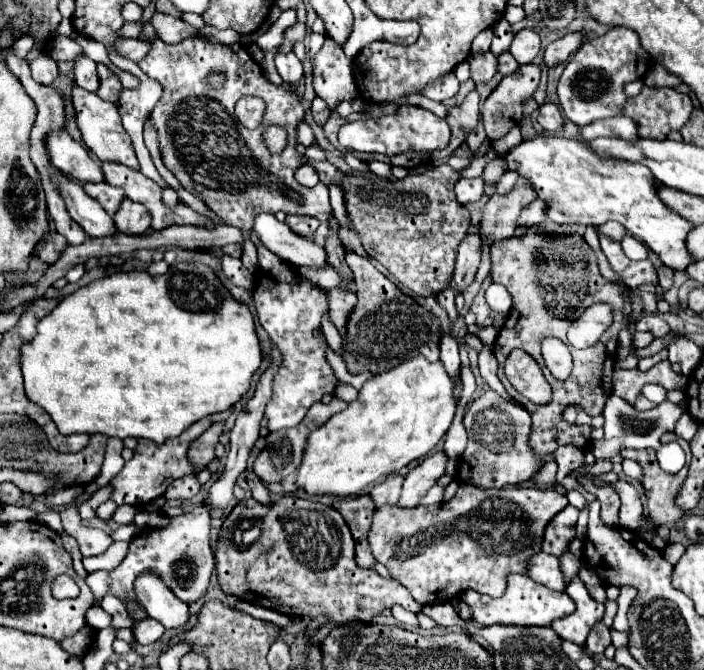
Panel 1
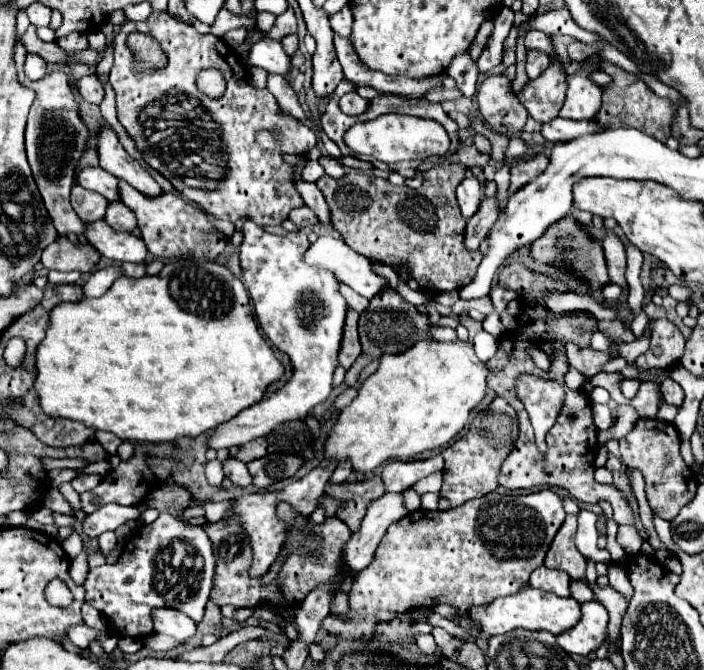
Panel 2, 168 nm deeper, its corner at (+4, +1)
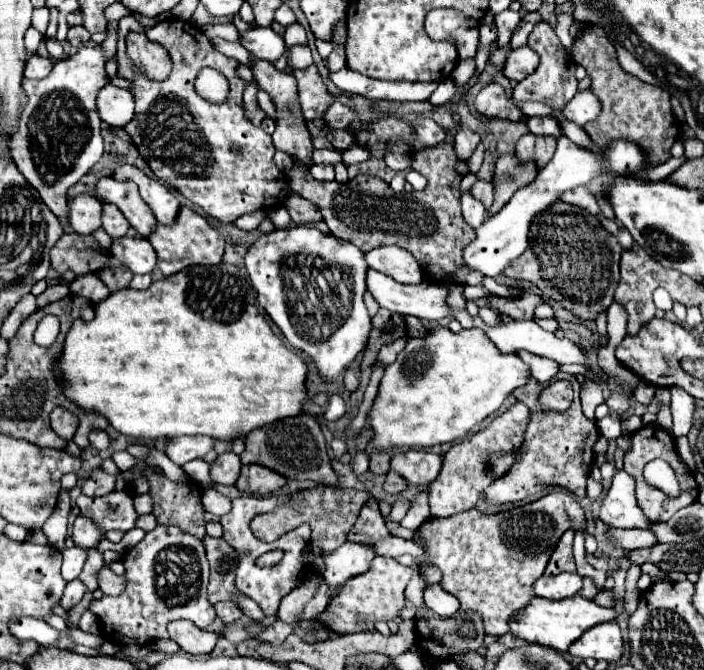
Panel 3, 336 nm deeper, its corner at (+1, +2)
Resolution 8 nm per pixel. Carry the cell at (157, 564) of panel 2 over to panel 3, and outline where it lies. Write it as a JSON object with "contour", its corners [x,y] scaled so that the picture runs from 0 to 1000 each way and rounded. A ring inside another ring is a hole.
{"contour":[[[226,782],[209,794],[195,815],[180,821],[175,842],[178,881],[169,890],[143,890],[126,904],[126,910],[141,919],[149,955],[178,964],[203,964],[214,955],[240,952],[237,931],[243,925],[263,922],[288,940],[305,925],[305,907],[294,896],[297,839],[283,803],[251,785]]]}

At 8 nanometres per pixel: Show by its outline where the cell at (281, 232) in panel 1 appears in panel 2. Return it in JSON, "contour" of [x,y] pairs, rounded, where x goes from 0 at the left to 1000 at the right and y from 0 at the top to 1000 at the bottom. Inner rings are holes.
{"contour":[[[455,351],[452,360],[435,375],[432,387],[440,396],[472,404],[480,419],[497,425],[520,446],[528,446],[554,428],[554,419],[528,401],[526,387],[509,381],[486,357],[474,357],[472,351]]]}

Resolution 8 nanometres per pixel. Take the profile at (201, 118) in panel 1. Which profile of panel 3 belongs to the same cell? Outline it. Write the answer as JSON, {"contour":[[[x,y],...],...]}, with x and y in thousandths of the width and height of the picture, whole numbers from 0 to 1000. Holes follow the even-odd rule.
{"contour":[[[178,24],[169,30],[166,57],[169,57],[166,60],[166,84],[163,84],[166,96],[169,96],[166,113],[186,122],[186,140],[192,146],[192,173],[186,182],[180,182],[178,197],[186,203],[186,209],[197,221],[197,230],[209,239],[209,245],[214,248],[217,260],[226,269],[234,269],[243,281],[254,284],[266,299],[286,307],[297,322],[303,322],[320,334],[334,331],[345,319],[354,319],[362,313],[376,313],[376,310],[405,301],[413,281],[411,281],[411,272],[405,272],[405,260],[388,242],[391,218],[385,212],[385,203],[376,194],[371,194],[368,188],[359,188],[351,179],[351,173],[345,170],[348,119],[334,113],[334,101],[337,101],[334,87],[325,87],[325,84],[308,78],[286,42],[280,42],[268,33],[251,30],[251,27],[237,27],[232,33],[223,33],[217,42],[203,42],[195,33],[195,27]],[[180,48],[203,48],[203,51],[209,51],[212,60],[223,60],[226,66],[232,66],[240,75],[240,81],[246,87],[246,104],[234,122],[214,122],[206,113],[192,107],[192,101],[183,96],[183,87],[178,81],[178,51]],[[288,99],[303,99],[325,116],[328,137],[325,137],[325,146],[320,155],[297,155],[294,149],[280,143],[280,137],[274,131],[274,119],[277,119],[283,101],[288,101]]]}

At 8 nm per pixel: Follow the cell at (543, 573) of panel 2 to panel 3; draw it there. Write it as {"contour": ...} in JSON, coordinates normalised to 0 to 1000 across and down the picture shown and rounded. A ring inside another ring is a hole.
{"contour":[[[791,857],[791,860],[768,860],[760,866],[757,878],[760,887],[768,893],[808,893],[814,887],[822,884],[822,878],[828,875],[828,863],[822,857]]]}

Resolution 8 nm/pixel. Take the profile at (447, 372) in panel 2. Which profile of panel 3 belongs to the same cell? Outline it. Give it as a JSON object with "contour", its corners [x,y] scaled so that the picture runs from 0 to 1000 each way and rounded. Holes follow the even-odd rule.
{"contour":[[[638,490],[609,493],[604,504],[581,504],[578,516],[564,528],[564,537],[547,549],[547,558],[538,573],[538,585],[521,615],[521,630],[530,639],[524,663],[536,672],[553,669],[612,669],[632,660],[646,660],[663,645],[700,618],[717,594],[749,570],[751,546],[734,528],[714,528],[700,516],[700,510],[678,490],[641,496]]]}

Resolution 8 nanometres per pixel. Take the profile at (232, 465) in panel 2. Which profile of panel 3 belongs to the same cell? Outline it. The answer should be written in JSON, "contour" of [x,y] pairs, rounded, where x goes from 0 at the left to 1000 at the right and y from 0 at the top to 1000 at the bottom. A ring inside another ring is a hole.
{"contour":[[[322,675],[322,678],[311,678],[308,690],[300,693],[300,716],[320,722],[320,725],[334,725],[339,707],[342,707],[342,687],[337,678]]]}

